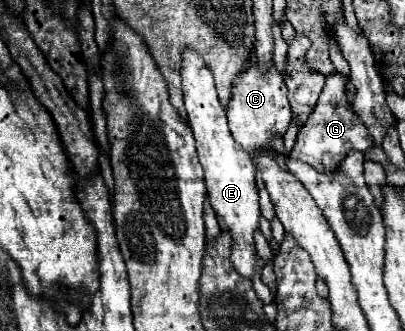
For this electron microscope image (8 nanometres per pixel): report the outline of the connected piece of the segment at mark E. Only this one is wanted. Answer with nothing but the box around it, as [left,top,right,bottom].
[182,50,260,280]

